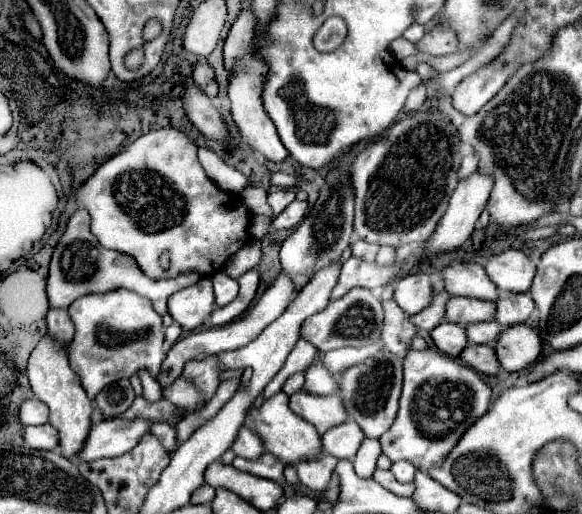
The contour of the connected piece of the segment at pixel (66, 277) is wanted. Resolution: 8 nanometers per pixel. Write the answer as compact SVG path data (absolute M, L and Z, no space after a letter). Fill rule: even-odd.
M79 208L69 218L67 230L61 236L59 244L55 246L53 260L49 266L49 278L47 278L47 296L49 296L51 308L67 308L71 302L75 302L77 298L81 298L85 294L107 294L109 290L127 288L127 290L133 290L133 292L149 298L153 302L153 308L157 310L157 314L163 316L167 312L167 298L173 292L179 292L181 288L191 286L199 280L197 274L179 274L175 278L161 278L161 280L147 278L139 270L139 266L135 264L135 260L131 256L103 248L97 242L97 238L91 234L89 222L91 222L89 212Z

